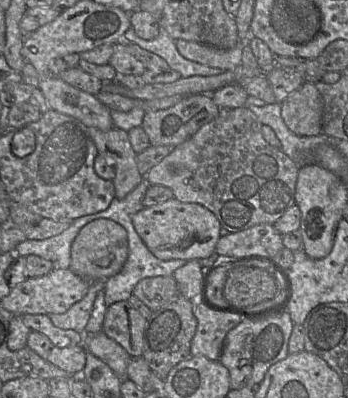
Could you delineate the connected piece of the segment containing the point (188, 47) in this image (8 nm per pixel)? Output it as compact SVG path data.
M239 36L237 44L231 49L219 49L184 39L175 40L179 54L185 59L223 71L232 70L242 64L242 50L247 45L249 39L239 39Z

